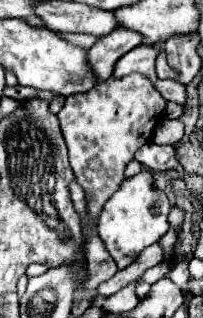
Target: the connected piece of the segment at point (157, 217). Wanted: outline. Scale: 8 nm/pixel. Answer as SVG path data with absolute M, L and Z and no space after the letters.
M142 170L140 174L126 178L122 182L116 194L112 194L104 204L104 212L100 214L98 220L98 234L110 256L116 260L118 268L126 268L128 264L132 264L144 248L158 242L166 234L168 212L170 212L170 202L166 194L154 186L150 170Z

